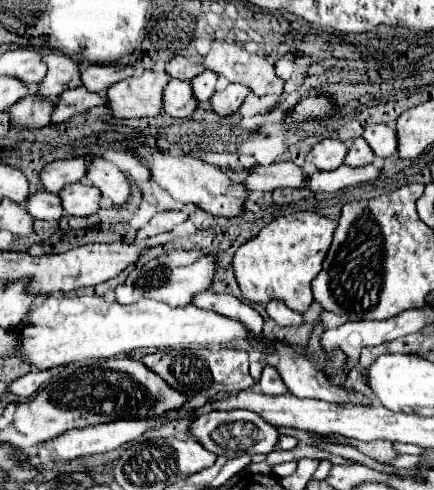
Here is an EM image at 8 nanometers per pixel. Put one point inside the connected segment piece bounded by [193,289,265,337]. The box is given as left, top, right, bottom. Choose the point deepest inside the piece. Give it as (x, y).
(227, 305)

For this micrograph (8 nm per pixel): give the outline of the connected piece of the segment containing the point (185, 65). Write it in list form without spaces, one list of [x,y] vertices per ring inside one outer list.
[[[173,57],[173,59],[167,63],[165,71],[169,71],[169,75],[175,77],[175,79],[191,81],[193,77],[197,77],[199,73],[203,73],[205,67],[203,67],[201,63],[191,63],[191,61],[185,59],[185,57]]]

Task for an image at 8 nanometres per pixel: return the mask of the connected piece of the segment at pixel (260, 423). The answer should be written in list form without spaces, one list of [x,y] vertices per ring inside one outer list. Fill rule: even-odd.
[[[235,409],[235,411],[211,411],[207,415],[197,417],[189,423],[189,435],[195,437],[205,449],[209,449],[215,455],[225,457],[237,457],[241,453],[257,455],[257,453],[269,453],[277,445],[277,429],[269,425],[263,417],[257,413],[251,413],[247,409]]]

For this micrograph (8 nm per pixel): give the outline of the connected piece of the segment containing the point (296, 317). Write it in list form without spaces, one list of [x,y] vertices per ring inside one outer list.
[[[271,299],[267,303],[267,315],[281,327],[299,327],[303,325],[303,315],[299,311],[293,311],[289,309],[283,301],[277,301],[277,299]]]

